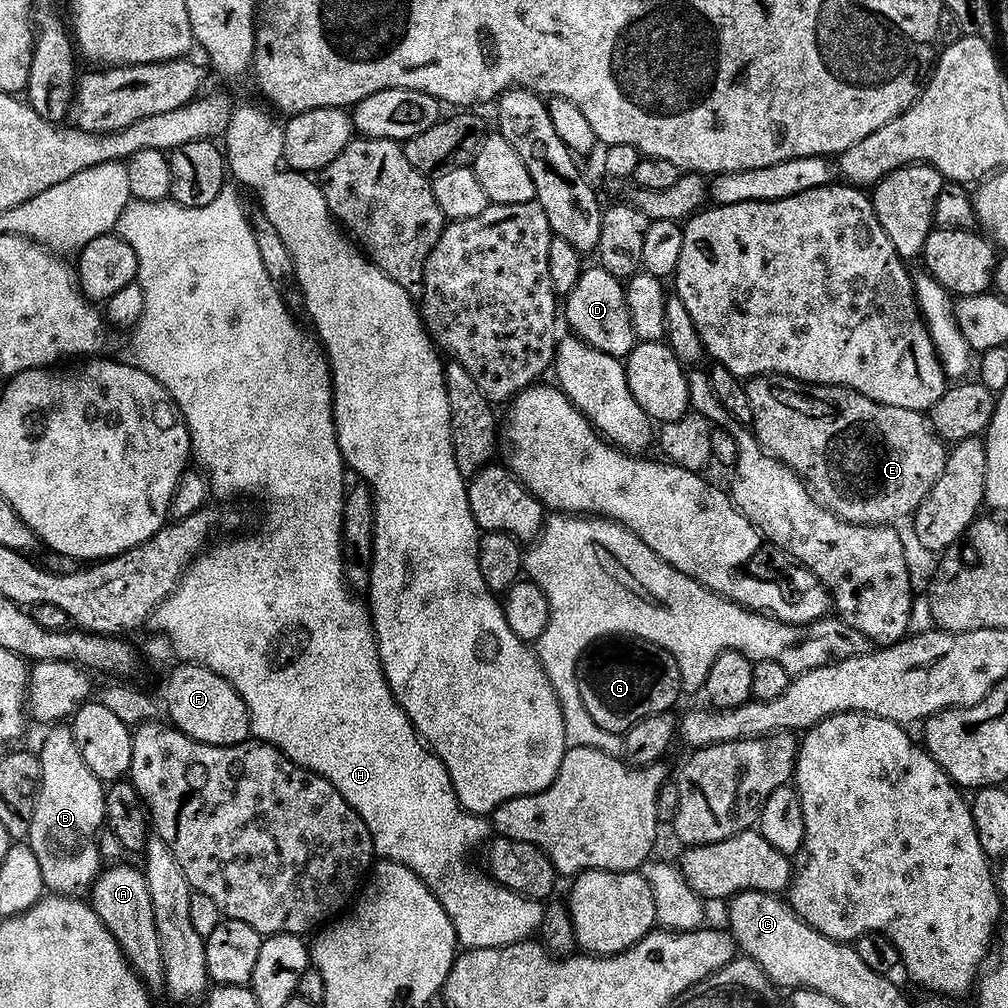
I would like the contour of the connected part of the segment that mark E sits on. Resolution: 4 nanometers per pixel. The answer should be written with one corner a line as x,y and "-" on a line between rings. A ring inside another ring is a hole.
769,374
756,379
747,385
748,401
752,407
751,423
756,424
754,435
760,442
761,448
774,459
780,460
785,466
792,469
801,480
805,481
813,493
822,501
829,512
839,516
847,524
864,524
867,528
882,528
885,526
899,525
899,520
915,517
916,511
924,505
924,500
934,490
934,486
942,478
946,470
949,449
945,441
940,439
940,435
932,429
931,419
925,413
914,410
902,410
894,406
886,406
858,394
853,388
847,386
834,388
831,386
805,387
798,380
781,378
775,374

